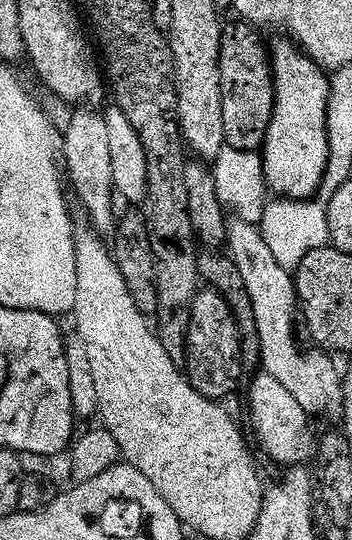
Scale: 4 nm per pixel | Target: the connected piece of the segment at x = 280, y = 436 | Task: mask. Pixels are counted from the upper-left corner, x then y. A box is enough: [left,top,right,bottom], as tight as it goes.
[248,371,316,467]

